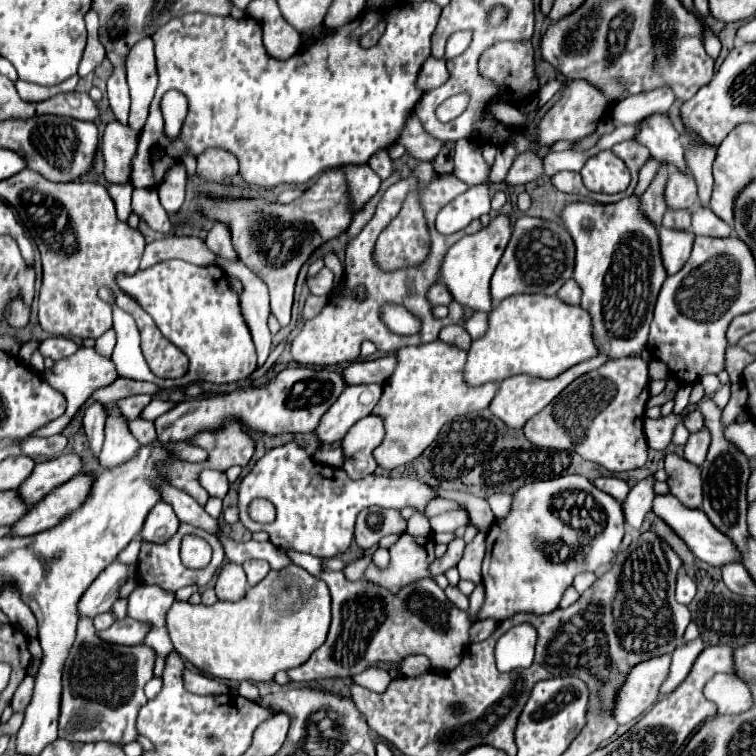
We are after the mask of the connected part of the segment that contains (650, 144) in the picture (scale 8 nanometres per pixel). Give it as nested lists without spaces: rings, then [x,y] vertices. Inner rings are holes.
[[[657,112],[655,116],[647,116],[637,126],[639,130],[635,134],[635,140],[645,148],[649,148],[653,158],[665,160],[685,170],[685,158],[683,158],[685,150],[679,144],[679,132],[671,122],[669,112]]]

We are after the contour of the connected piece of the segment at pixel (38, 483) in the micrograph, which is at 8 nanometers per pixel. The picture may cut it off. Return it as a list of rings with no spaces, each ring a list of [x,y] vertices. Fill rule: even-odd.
[[[63,454],[59,458],[37,464],[31,476],[19,486],[19,494],[27,504],[41,502],[53,488],[65,484],[75,474],[83,470],[83,460],[79,454]]]

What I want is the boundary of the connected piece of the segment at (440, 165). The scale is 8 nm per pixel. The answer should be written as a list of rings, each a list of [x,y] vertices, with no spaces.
[[[445,142],[439,156],[431,162],[437,174],[445,174],[453,170],[453,148],[455,148],[455,142]]]

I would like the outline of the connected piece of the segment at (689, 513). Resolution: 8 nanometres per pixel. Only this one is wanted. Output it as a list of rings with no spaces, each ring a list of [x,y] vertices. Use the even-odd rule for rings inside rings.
[[[667,494],[667,496],[657,496],[655,498],[655,502],[653,502],[653,510],[657,512],[657,516],[661,518],[661,520],[665,520],[685,542],[687,542],[687,546],[691,548],[691,552],[699,558],[699,560],[703,560],[703,562],[707,562],[707,564],[711,564],[711,566],[717,566],[717,568],[721,568],[721,566],[725,566],[725,564],[731,564],[731,562],[743,562],[743,556],[741,556],[741,552],[739,552],[739,548],[733,544],[733,540],[729,538],[729,536],[725,536],[723,532],[717,532],[717,528],[711,524],[711,520],[705,516],[705,512],[701,512],[701,510],[693,510],[693,508],[685,508],[675,496],[671,496],[671,494]]]

